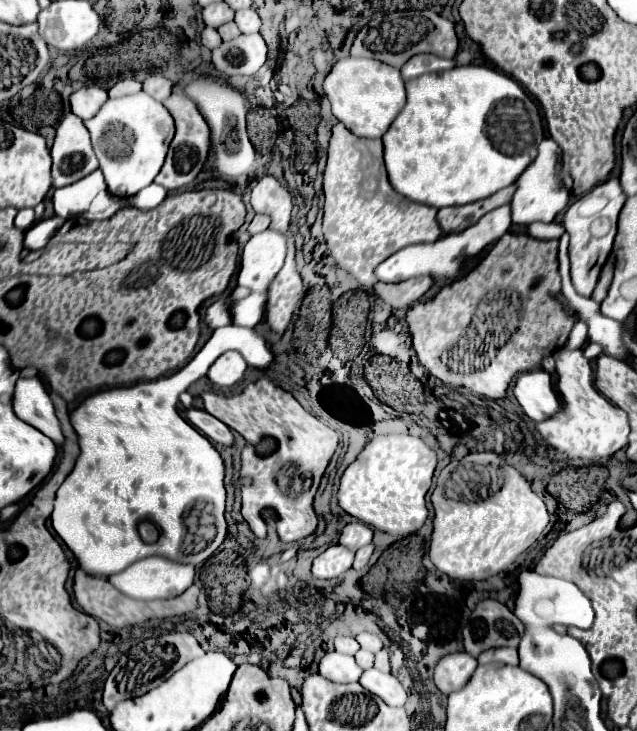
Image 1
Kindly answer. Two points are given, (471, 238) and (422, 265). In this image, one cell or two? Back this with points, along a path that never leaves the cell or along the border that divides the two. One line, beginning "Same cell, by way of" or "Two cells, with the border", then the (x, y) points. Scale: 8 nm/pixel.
Same cell, by way of (437, 253)

